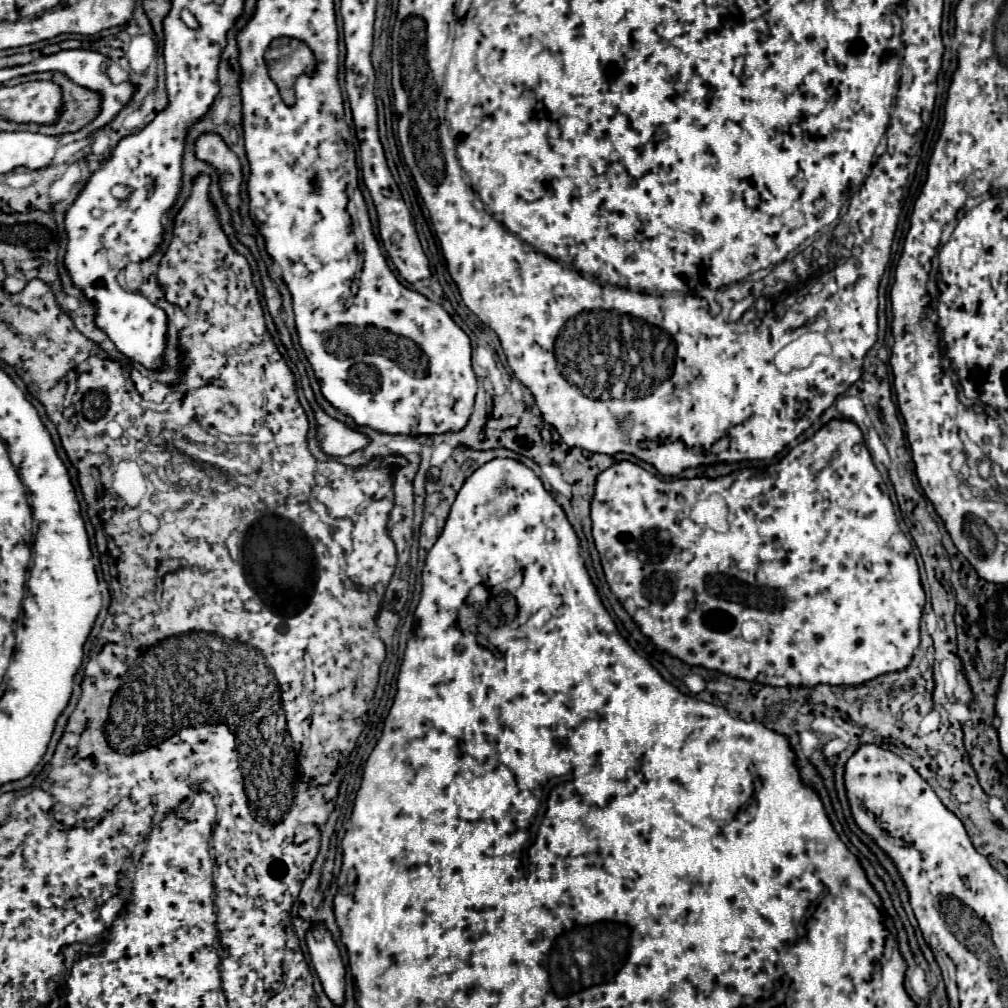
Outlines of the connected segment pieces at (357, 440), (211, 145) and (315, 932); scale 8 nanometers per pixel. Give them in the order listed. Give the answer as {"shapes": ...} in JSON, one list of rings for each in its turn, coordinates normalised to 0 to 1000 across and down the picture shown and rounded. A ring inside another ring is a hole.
{"shapes":[[[[304,385],[306,391],[304,395],[308,397],[308,401],[312,403],[312,411],[313,411],[313,417],[315,417],[315,427],[321,431],[321,437],[317,438],[319,446],[327,452],[345,452],[353,446],[359,446],[367,435],[351,425],[347,425],[345,421],[341,419],[335,419],[331,417],[329,413],[325,413],[313,399],[312,391],[308,389],[308,385]]],[[[202,133],[194,139],[194,155],[202,161],[208,161],[218,173],[218,185],[222,188],[222,196],[230,206],[230,220],[238,224],[238,185],[240,185],[240,167],[234,153],[224,145],[218,135]]],[[[313,917],[306,923],[304,935],[306,935],[310,958],[319,974],[321,986],[333,998],[339,998],[341,996],[341,966],[343,966],[343,962],[341,962],[333,935],[329,933],[327,925],[317,917]]]]}

